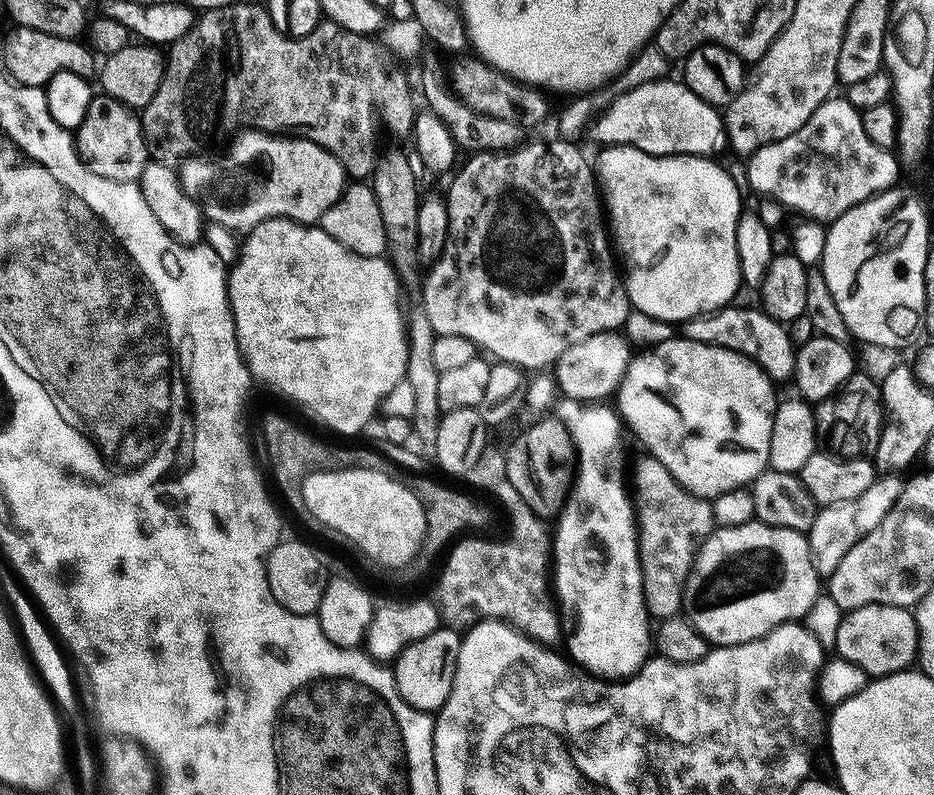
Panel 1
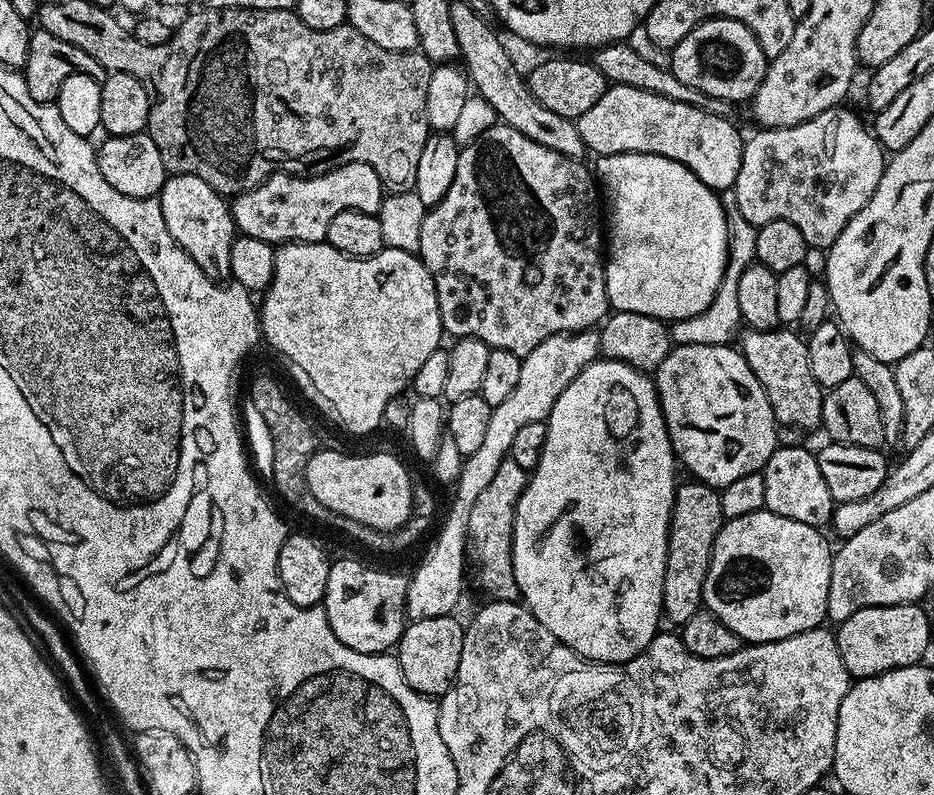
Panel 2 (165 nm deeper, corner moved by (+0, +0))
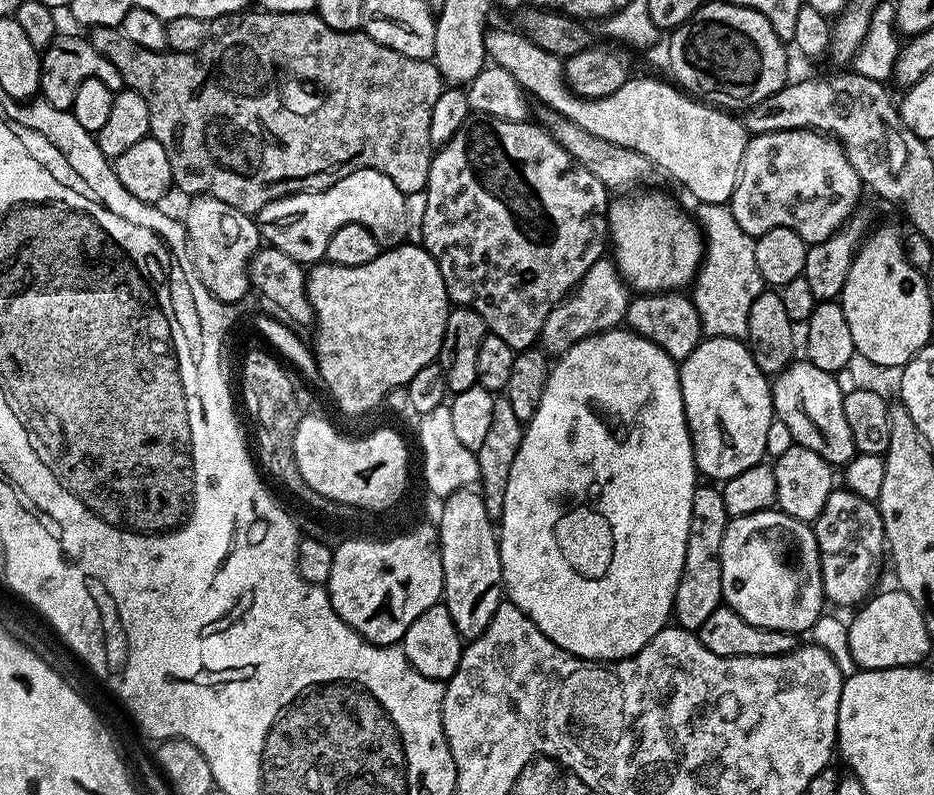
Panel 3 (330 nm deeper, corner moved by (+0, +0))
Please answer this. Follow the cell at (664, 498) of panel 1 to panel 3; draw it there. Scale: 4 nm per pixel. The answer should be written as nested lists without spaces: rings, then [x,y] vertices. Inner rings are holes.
[[[698,486],[694,490],[694,506],[692,507],[692,521],[690,522],[690,538],[686,542],[686,562],[682,566],[682,578],[678,582],[678,590],[674,598],[674,620],[679,627],[695,630],[714,614],[714,610],[721,607],[722,594],[722,538],[726,534],[729,514],[726,510],[724,493],[719,487]]]

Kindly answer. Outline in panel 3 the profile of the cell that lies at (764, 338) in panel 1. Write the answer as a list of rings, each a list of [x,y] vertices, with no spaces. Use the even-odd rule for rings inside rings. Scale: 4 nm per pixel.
[[[807,358],[793,359],[791,364],[776,373],[771,381],[772,410],[775,419],[788,429],[793,441],[806,450],[814,450],[828,464],[843,466],[856,457],[854,434],[846,423],[842,411],[845,389],[835,375],[826,370],[818,370]]]

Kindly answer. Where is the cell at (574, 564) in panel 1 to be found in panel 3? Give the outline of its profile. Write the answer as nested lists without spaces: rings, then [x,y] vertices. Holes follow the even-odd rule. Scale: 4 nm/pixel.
[[[624,326],[612,328],[608,332],[599,332],[593,336],[588,336],[582,342],[574,345],[571,350],[563,353],[557,360],[560,361],[557,364],[555,361],[551,365],[548,381],[546,382],[546,390],[542,390],[542,402],[538,402],[538,410],[534,410],[531,420],[527,421],[524,429],[524,437],[518,446],[518,454],[510,466],[510,478],[506,482],[504,512],[498,517],[498,539],[500,541],[500,561],[502,562],[502,570],[504,571],[504,591],[511,604],[518,606],[518,610],[522,610],[522,614],[529,616],[534,622],[534,626],[538,626],[538,630],[542,630],[542,634],[546,634],[546,638],[550,638],[562,650],[566,650],[575,656],[581,656],[583,660],[591,660],[593,662],[619,662],[628,660],[631,656],[638,655],[662,629],[669,627],[670,617],[673,615],[672,607],[674,606],[676,591],[678,590],[678,582],[682,578],[682,566],[686,562],[686,542],[690,538],[694,490],[698,487],[698,469],[696,467],[696,459],[694,458],[694,450],[692,449],[692,435],[688,429],[686,414],[684,413],[684,403],[682,402],[680,369],[677,361],[672,360],[666,350],[662,350],[654,342],[639,336],[638,333]]]

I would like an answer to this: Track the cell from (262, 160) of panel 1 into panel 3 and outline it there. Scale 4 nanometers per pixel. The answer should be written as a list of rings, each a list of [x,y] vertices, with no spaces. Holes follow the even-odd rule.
[[[363,168],[354,170],[354,174],[334,182],[334,186],[321,192],[295,192],[262,206],[258,227],[261,237],[271,247],[303,266],[311,266],[324,260],[330,238],[334,238],[335,232],[347,224],[366,226],[384,250],[405,243],[409,236],[408,204],[404,200],[407,200],[406,194],[398,190],[386,174]]]

